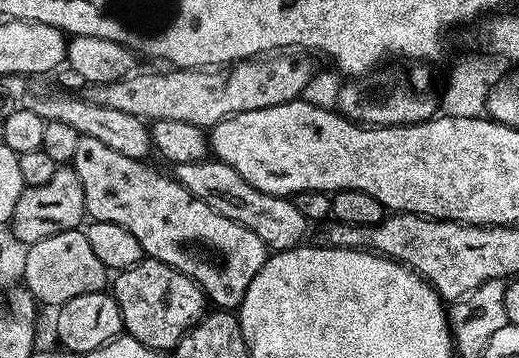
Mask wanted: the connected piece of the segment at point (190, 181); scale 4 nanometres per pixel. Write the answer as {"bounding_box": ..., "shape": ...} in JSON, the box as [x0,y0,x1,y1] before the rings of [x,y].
{"bounding_box":[170,157,310,252],"shape":[[[209,157],[202,161],[186,161],[175,164],[170,174],[190,192],[198,201],[210,205],[222,217],[230,217],[230,221],[238,221],[238,225],[246,225],[250,233],[262,237],[264,246],[269,252],[288,251],[292,247],[299,247],[305,242],[304,234],[310,228],[310,220],[298,213],[298,205],[291,198],[282,195],[262,193],[262,189],[254,189],[250,181],[237,173],[230,165],[221,159]]]}

